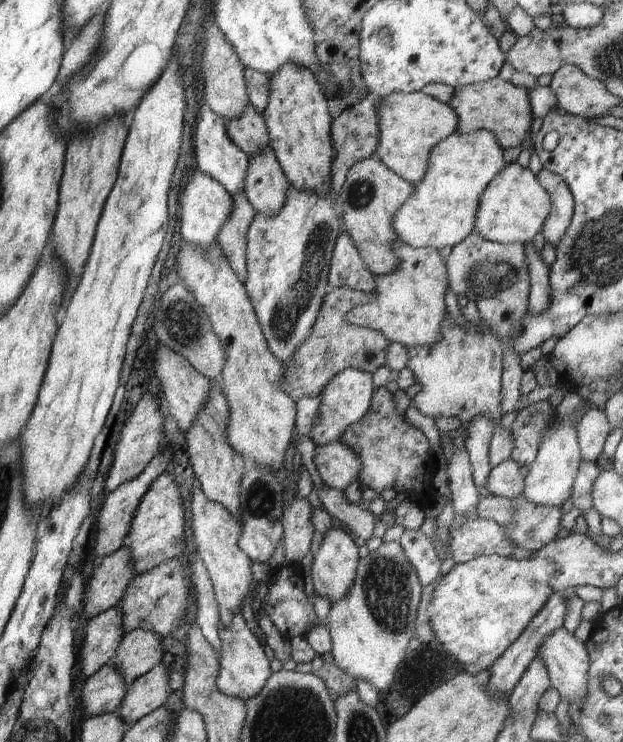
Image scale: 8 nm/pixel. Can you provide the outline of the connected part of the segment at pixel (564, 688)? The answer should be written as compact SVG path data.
M563 626L552 631L541 640L536 657L546 667L551 686L559 690L561 698L568 698L569 702L580 702L587 693L587 674L589 669L589 654L585 644L576 640Z

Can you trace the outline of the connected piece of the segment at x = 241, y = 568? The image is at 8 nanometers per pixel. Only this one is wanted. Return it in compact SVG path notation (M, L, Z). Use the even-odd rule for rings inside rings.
M195 483L192 487L192 499L191 499L191 511L192 511L192 528L194 534L194 540L196 541L197 553L203 560L204 566L208 571L213 591L215 592L215 599L217 600L220 624L227 627L230 621L233 619L234 611L242 608L242 598L250 592L256 592L256 590L250 591L250 584L254 582L254 573L251 568L251 558L239 547L238 537L241 536L241 522L234 518L233 514L230 514L222 504L211 501L206 498L204 491L201 489L200 484Z

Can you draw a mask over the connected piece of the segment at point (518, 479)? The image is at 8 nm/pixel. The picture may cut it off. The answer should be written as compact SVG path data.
M508 459L490 471L485 487L493 495L513 499L523 493L527 474L526 467Z

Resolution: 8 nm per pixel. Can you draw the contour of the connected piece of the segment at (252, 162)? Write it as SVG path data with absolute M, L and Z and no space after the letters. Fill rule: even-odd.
M270 145L260 154L249 156L249 168L245 174L244 184L243 193L249 200L249 203L254 207L256 213L273 215L282 208L285 194L290 188L290 184Z

